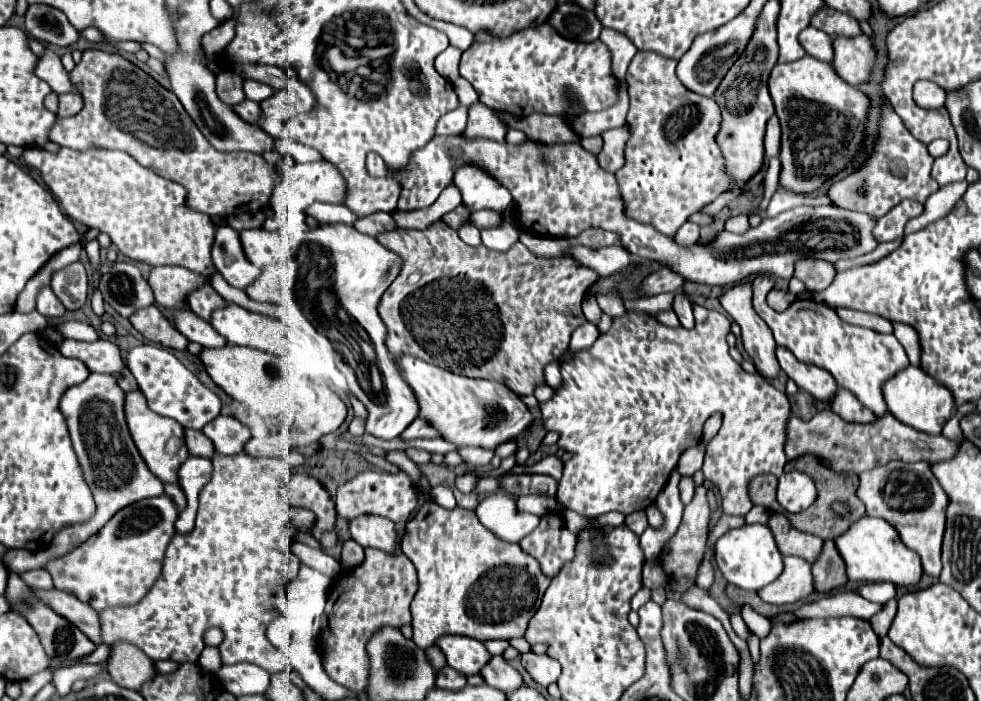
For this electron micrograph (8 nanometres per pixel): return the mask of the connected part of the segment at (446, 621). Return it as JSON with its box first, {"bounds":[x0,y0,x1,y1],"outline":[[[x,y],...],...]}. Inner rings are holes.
{"bounds":[402,501,552,647],"outline":[[[426,501],[418,515],[406,523],[402,551],[410,557],[418,571],[420,587],[410,607],[414,641],[418,647],[434,645],[444,633],[466,635],[478,641],[522,637],[528,621],[542,603],[544,591],[552,583],[552,579],[542,573],[538,559],[528,555],[518,543],[500,541],[478,521],[474,511],[466,511],[462,507],[448,511],[438,507],[434,501]]]}

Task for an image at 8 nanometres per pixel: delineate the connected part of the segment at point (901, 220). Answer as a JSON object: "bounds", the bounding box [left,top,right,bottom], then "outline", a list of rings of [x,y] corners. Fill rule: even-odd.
{"bounds":[874,201,924,241],"outline":[[[904,201],[904,203],[898,203],[896,207],[892,207],[892,211],[888,211],[888,215],[884,215],[874,227],[878,241],[902,239],[904,237],[904,225],[908,223],[908,219],[920,215],[922,209],[924,209],[924,205],[916,203],[916,201]]]}

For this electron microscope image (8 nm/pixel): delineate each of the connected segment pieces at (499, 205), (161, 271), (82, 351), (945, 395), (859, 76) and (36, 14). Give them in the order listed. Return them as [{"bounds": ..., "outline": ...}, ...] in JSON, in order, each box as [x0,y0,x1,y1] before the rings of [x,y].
[{"bounds":[453,163,512,213],"outline":[[[462,163],[456,169],[453,181],[460,187],[462,201],[470,211],[494,209],[504,213],[512,201],[510,191],[480,165]]]},{"bounds":[148,265,208,309],"outline":[[[158,265],[152,267],[148,283],[154,291],[154,299],[160,307],[166,309],[184,309],[186,299],[192,291],[204,287],[208,279],[204,275],[196,275],[196,271],[190,271],[180,265]]]},{"bounds":[58,339,126,375],"outline":[[[64,339],[64,343],[58,349],[66,357],[80,359],[94,373],[116,375],[126,367],[122,353],[120,353],[120,347],[108,339],[100,339],[96,343]]]},{"bounds":[884,367,956,435],"outline":[[[908,367],[900,371],[900,375],[892,377],[884,385],[884,395],[888,399],[888,409],[896,419],[928,435],[942,435],[946,421],[956,413],[956,399],[952,391],[938,383],[920,367]]]},{"bounds":[834,37,878,87],"outline":[[[836,37],[834,39],[834,69],[850,85],[860,87],[870,81],[872,69],[878,59],[878,51],[872,37]]]},{"bounds":[24,5,78,47],"outline":[[[30,5],[24,19],[26,31],[42,43],[68,47],[78,39],[78,31],[68,23],[66,15],[50,5]]]}]

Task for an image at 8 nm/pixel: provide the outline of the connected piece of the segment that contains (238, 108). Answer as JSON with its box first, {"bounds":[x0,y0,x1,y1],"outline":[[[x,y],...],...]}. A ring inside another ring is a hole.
{"bounds":[232,99,262,123],"outline":[[[244,99],[242,103],[238,103],[238,105],[234,105],[232,107],[244,121],[248,121],[248,123],[258,123],[260,119],[262,119],[262,111],[260,111],[260,103],[256,103],[256,101],[250,101],[250,99]]]}

